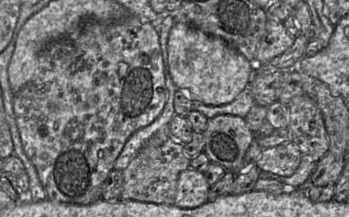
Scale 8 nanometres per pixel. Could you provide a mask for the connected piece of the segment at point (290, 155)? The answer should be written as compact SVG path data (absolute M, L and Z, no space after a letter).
M289 141L273 147L263 149L256 161L256 166L262 172L289 177L298 169L302 153L298 146Z

